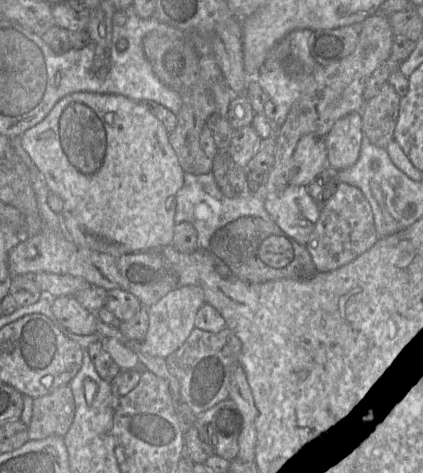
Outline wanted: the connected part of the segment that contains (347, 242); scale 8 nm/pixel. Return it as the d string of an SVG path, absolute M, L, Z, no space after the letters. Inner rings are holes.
M338 183L332 196L321 203L319 218L305 247L317 271L329 272L369 250L378 238L371 206L362 191L347 183Z

